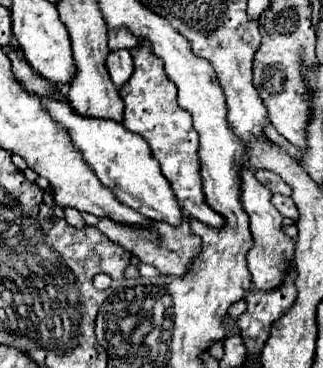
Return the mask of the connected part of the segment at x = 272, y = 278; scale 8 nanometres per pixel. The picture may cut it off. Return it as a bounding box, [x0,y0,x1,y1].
[238,166,294,290]

